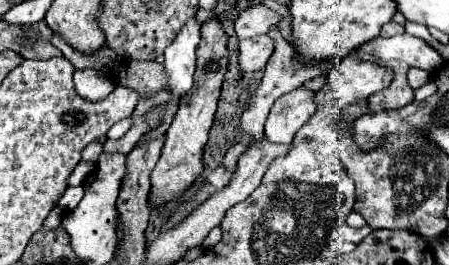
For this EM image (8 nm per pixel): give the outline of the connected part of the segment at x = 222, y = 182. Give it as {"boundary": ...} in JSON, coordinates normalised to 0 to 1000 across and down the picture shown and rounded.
{"boundary":[[[492,623],[492,630],[483,630],[483,638],[474,638],[474,653],[465,660],[465,691],[479,706],[479,713],[492,713],[492,706],[501,706],[501,698],[510,698],[510,683],[514,683],[514,668],[519,668],[519,653],[510,653],[510,645],[501,645],[501,630]]]}

